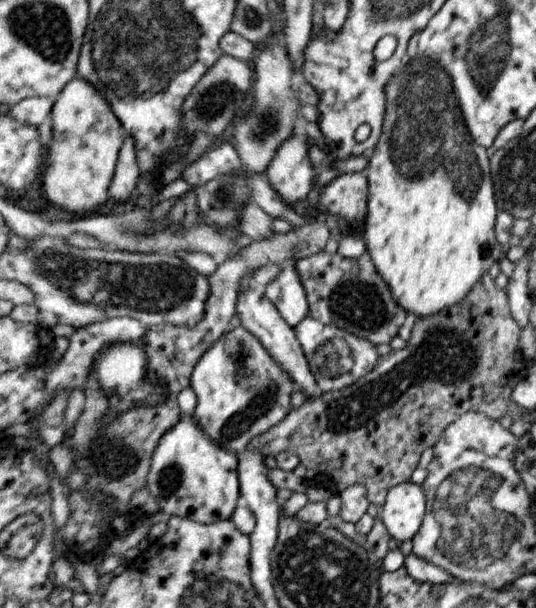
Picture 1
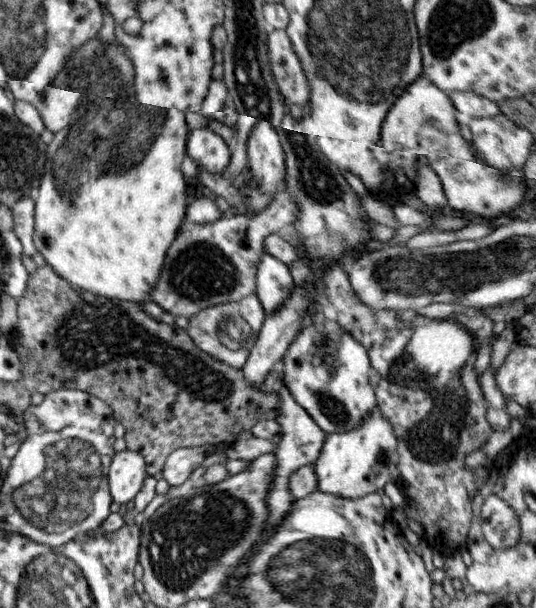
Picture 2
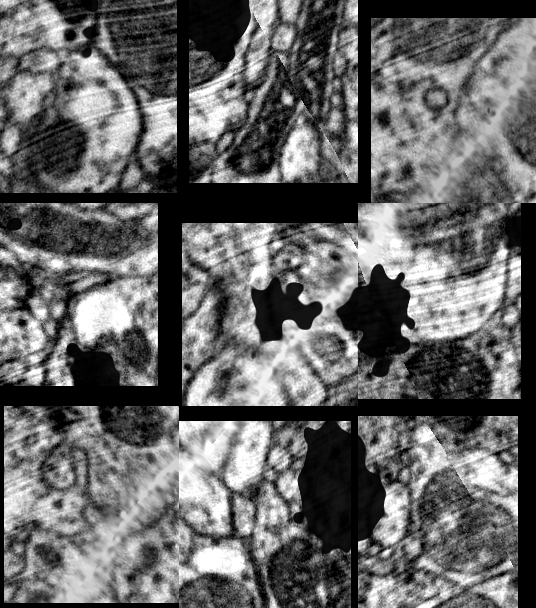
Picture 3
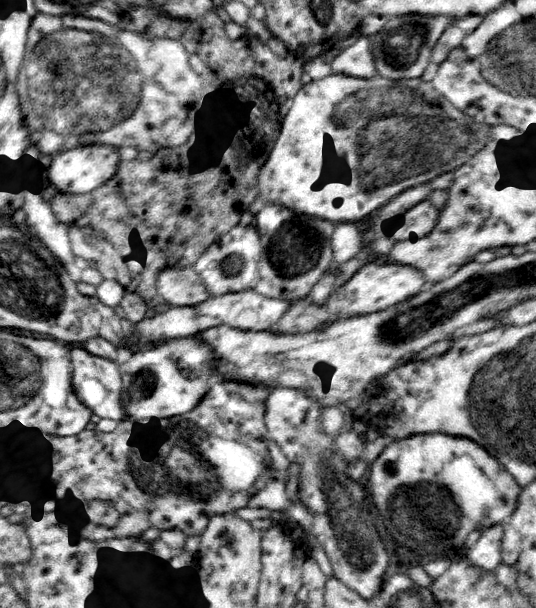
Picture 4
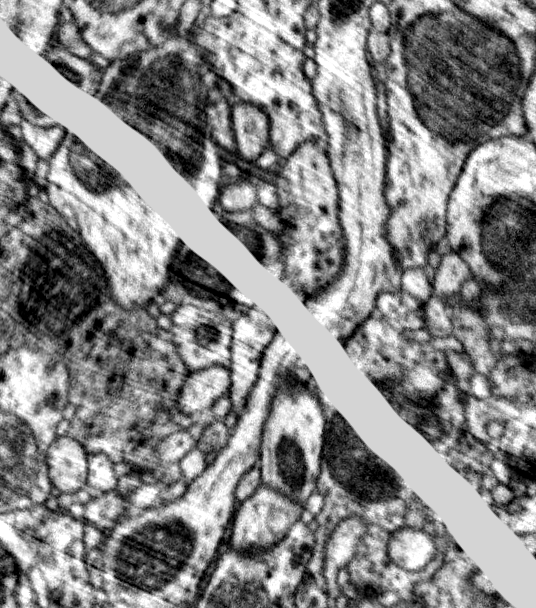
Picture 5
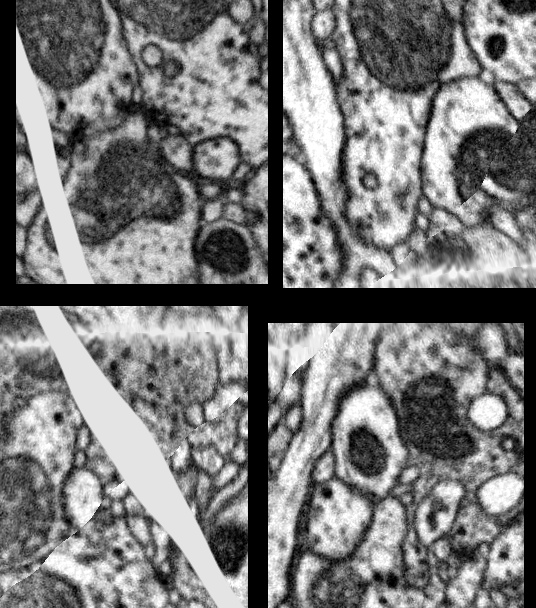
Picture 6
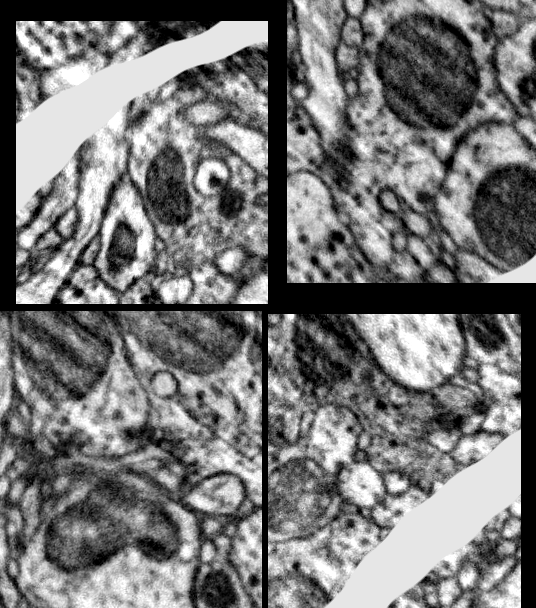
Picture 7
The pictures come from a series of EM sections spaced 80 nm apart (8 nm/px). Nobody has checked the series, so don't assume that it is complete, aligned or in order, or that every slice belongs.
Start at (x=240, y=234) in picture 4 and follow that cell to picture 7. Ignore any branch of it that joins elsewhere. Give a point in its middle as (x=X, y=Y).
(x=507, y=415)

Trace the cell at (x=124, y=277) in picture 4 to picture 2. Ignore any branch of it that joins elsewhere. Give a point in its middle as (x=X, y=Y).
(x=179, y=466)

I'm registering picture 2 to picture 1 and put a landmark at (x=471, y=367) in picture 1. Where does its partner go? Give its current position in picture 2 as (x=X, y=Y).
(x=69, y=347)

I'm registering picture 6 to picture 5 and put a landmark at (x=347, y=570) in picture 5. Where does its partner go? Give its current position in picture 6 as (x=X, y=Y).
(x=441, y=533)

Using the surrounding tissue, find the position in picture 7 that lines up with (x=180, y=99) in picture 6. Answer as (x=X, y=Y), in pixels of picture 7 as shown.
(x=191, y=434)

